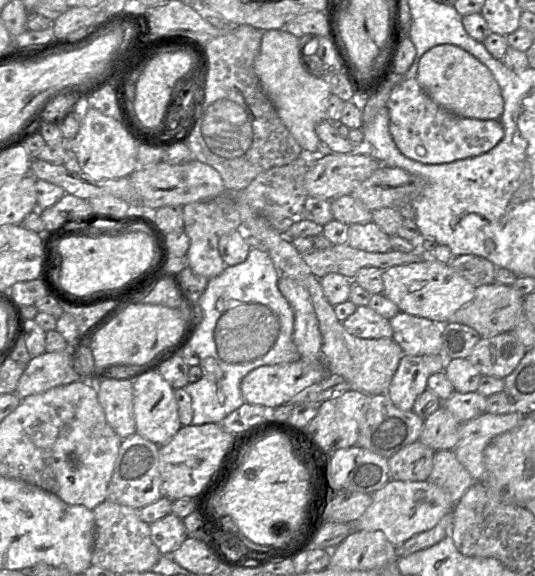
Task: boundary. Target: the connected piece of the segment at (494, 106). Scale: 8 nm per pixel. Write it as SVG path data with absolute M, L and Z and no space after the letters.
M439 44L430 48L420 59L417 81L434 102L456 115L500 120L503 114L504 100L492 72L459 46Z

